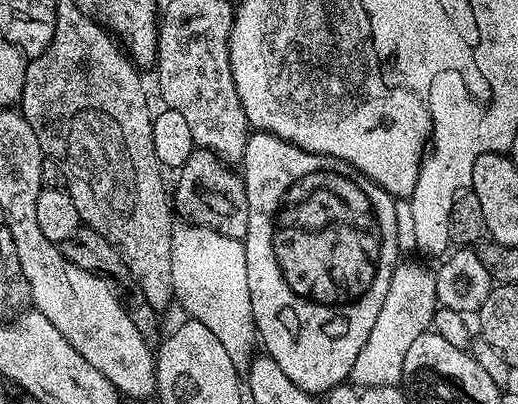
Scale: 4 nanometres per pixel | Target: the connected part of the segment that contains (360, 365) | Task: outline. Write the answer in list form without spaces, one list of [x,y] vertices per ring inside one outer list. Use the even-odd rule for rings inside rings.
[[[402,260],[398,263],[393,268],[391,287],[387,287],[387,299],[383,299],[383,308],[375,319],[375,327],[371,327],[371,335],[367,335],[363,351],[359,351],[355,367],[351,367],[349,381],[363,387],[400,386],[403,359],[407,359],[411,343],[415,343],[415,339],[432,326],[438,308],[434,270],[417,261]]]

